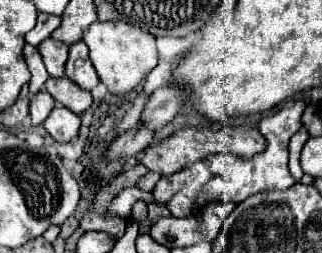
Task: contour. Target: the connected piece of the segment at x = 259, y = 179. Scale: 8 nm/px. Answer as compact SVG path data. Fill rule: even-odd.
M296 99L294 103L288 103L280 111L276 111L270 117L264 117L258 123L258 129L262 137L266 139L266 149L252 159L242 159L238 155L230 153L218 153L218 155L208 155L202 161L196 161L192 167L196 171L194 179L190 179L174 197L168 205L172 215L176 217L186 217L192 215L194 209L204 207L210 201L232 201L240 203L248 199L250 195L262 193L262 191L284 191L292 187L296 181L288 171L288 141L290 137L302 127L302 111L304 111L304 101Z

